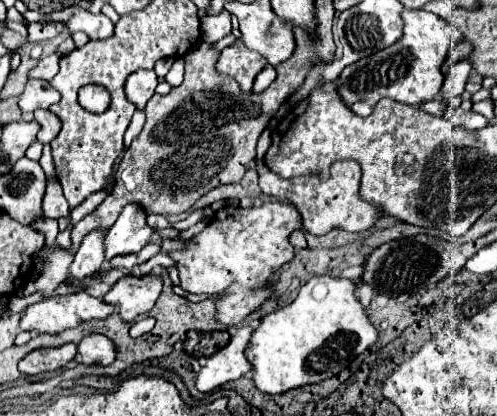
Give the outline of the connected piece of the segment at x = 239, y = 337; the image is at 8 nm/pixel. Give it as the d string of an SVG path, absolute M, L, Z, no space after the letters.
M241 326L231 336L229 344L221 348L217 354L201 358L201 370L195 376L195 388L199 392L211 392L225 382L237 380L249 374L249 362L245 360L245 348L249 344L253 328Z

